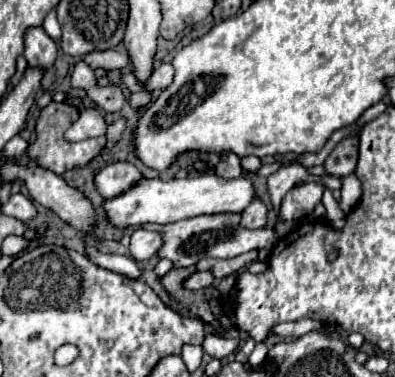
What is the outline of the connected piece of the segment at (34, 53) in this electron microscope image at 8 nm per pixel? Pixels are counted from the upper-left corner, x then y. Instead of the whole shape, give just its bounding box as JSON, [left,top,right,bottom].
[24,27,56,67]

